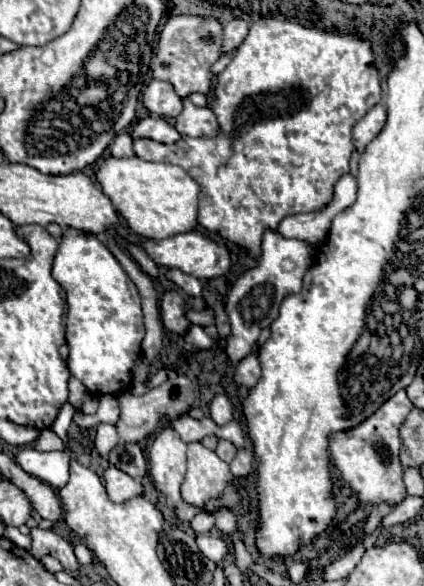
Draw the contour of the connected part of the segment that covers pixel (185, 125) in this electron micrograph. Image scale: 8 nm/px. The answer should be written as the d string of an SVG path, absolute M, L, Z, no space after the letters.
M184 100L182 112L174 118L174 128L184 136L214 136L218 132L218 122L208 106L200 108Z

